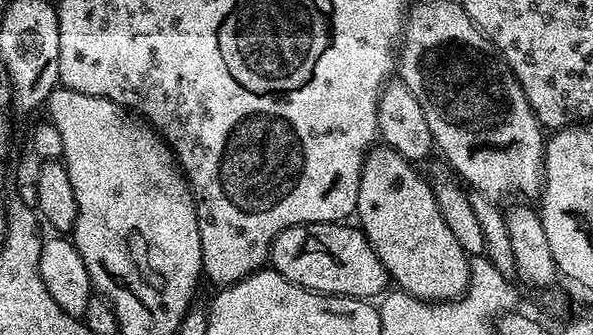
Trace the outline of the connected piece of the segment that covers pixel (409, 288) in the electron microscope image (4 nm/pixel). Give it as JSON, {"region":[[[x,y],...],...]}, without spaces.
{"region":[[[371,148],[360,174],[356,220],[386,267],[389,279],[393,283],[395,280],[401,291],[431,302],[457,300],[472,283],[472,260],[448,230],[448,222],[436,206],[431,181],[414,168],[396,150]]]}

